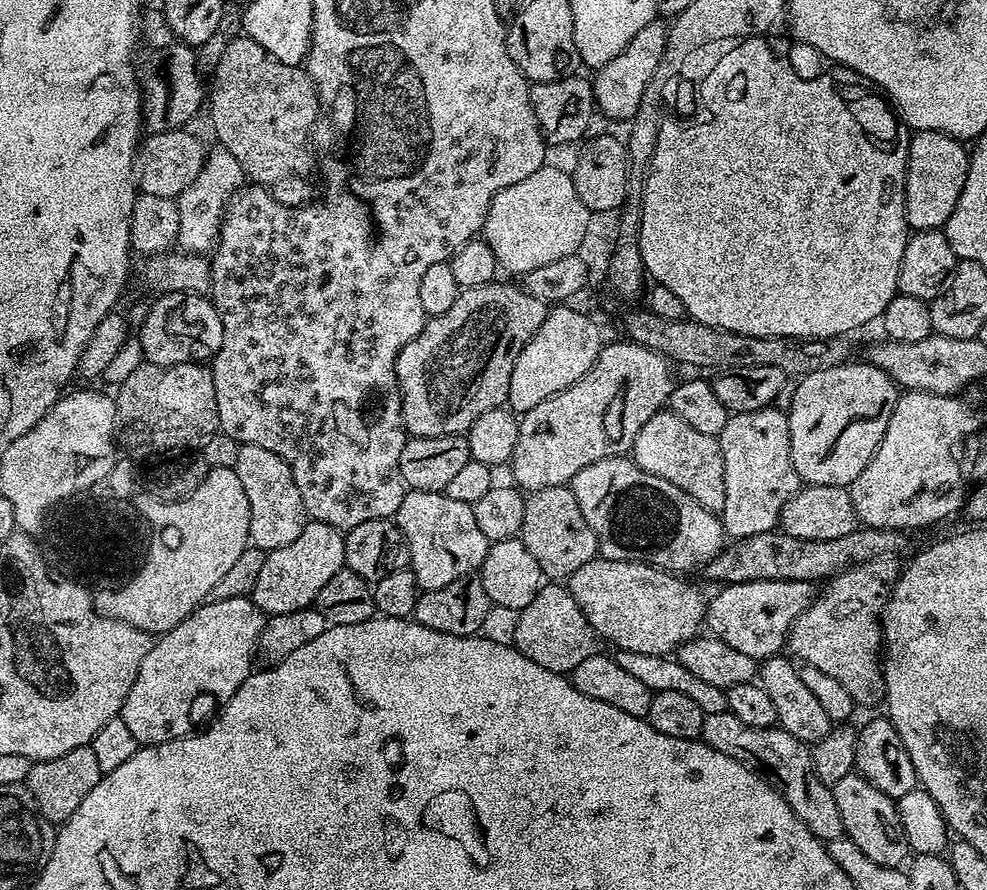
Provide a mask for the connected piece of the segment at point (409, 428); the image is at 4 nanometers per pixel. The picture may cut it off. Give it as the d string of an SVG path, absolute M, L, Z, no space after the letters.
M500 283L463 289L454 306L450 306L446 314L431 317L398 354L396 381L400 387L404 431L409 437L459 436L467 433L468 427L482 418L482 414L507 405L514 362L518 362L518 354L522 354L526 342L534 338L550 308L525 292L523 287Z

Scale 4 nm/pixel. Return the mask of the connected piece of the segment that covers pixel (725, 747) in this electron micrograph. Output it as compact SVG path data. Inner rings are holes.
M726 711L722 714L710 714L704 717L702 739L704 743L709 744L714 750L726 754L735 760L742 760L749 766L756 766L756 763L760 763L761 766L759 765L759 767L762 769L763 775L775 785L780 795L783 796L784 801L790 806L792 813L796 815L820 841L827 842L837 840L838 837L844 835L842 814L838 814L838 802L834 802L832 789L818 778L818 774L812 765L811 747L807 744L803 744L798 738L794 738L794 734L790 734L785 728L779 726L770 728L746 726L746 722L739 721L738 718L734 718L732 712Z

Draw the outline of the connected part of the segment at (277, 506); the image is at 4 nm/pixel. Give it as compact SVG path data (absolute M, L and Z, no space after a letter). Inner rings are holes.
M241 444L235 470L246 489L246 502L250 502L248 538L251 547L261 548L267 554L282 546L290 546L290 542L302 534L306 513L302 494L298 494L298 486L294 486L294 474L288 463L262 446Z

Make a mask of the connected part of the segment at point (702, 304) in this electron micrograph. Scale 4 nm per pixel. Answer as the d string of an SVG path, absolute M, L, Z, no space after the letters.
M767 35L751 36L742 42L742 46L734 46L734 50L730 50L730 54L726 54L726 58L722 58L722 62L718 62L718 66L714 66L714 70L710 70L710 74L706 74L706 78L700 81L698 85L700 100L704 103L705 114L708 115L705 120L700 120L697 124L688 124L685 128L678 129L677 132L672 124L667 124L658 134L658 146L654 150L654 158L648 168L648 175L644 177L644 199L640 202L640 231L638 233L640 257L644 263L645 273L655 283L666 286L666 290L671 290L682 301L685 313L698 324L720 328L724 332L757 336L758 338L767 336L785 336L799 340L825 340L831 336L844 338L849 335L847 332L856 332L859 328L866 327L871 320L879 321L884 315L886 306L890 306L892 299L898 295L896 291L898 270L902 266L902 254L906 250L906 242L910 235L908 219L904 217L904 175L908 169L908 140L904 138L900 140L901 125L898 123L898 116L893 105L863 76L856 75L850 68L836 66L831 69L832 76L816 76L813 80L803 80L776 53L775 46L768 40L770 39Z

